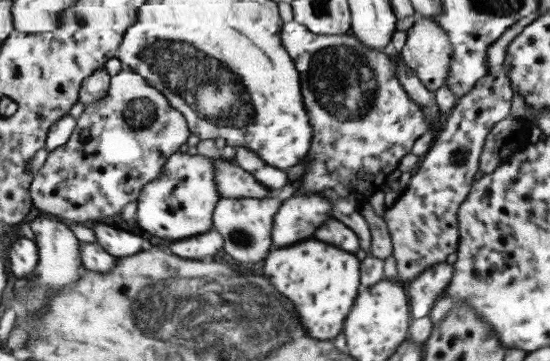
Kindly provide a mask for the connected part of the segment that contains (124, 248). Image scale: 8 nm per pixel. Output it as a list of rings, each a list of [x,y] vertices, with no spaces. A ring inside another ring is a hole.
[[[100,221],[91,227],[96,234],[96,243],[100,243],[112,256],[117,258],[134,256],[147,249],[148,238],[140,238],[132,234],[130,230],[112,228]]]

